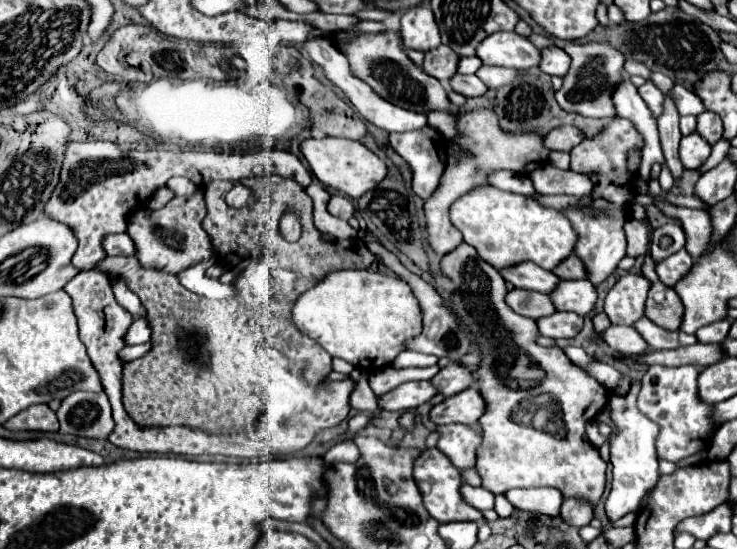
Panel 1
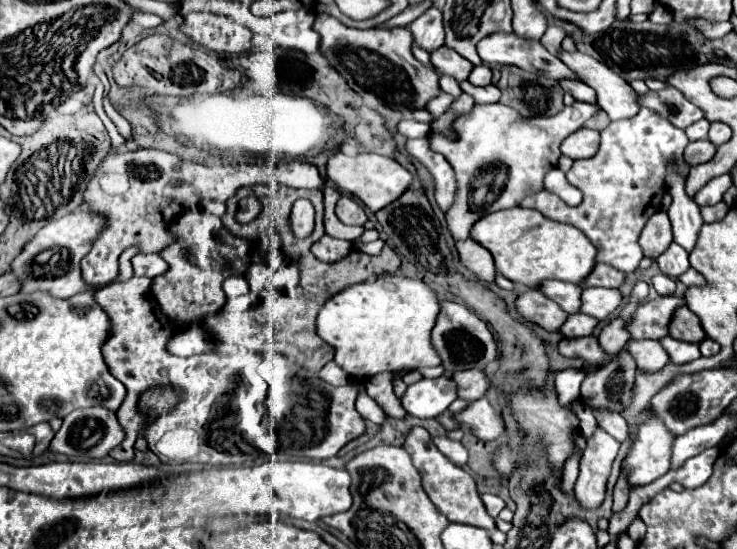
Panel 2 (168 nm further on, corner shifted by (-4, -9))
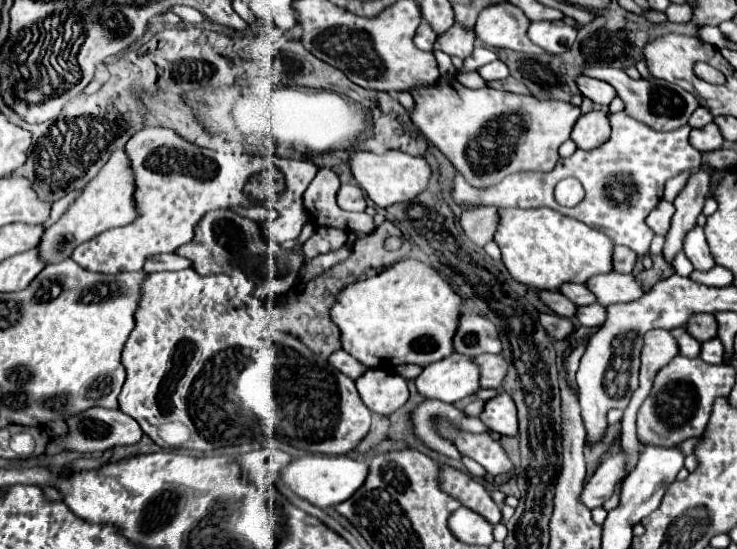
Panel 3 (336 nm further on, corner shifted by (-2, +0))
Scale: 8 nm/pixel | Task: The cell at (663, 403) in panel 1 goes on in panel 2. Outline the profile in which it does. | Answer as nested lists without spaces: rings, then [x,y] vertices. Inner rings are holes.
[[[649,407],[645,423],[639,427],[637,441],[623,461],[623,467],[629,473],[629,485],[631,487],[653,483],[655,479],[659,479],[661,475],[665,475],[671,469],[671,445],[673,445],[673,441],[675,441],[675,435],[663,425],[661,417]]]

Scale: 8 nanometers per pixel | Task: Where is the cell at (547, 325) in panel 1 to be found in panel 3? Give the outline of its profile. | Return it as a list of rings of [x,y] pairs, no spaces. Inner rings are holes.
[[[591,304],[591,306],[579,308],[579,312],[577,312],[575,318],[577,318],[577,322],[579,322],[581,326],[599,328],[599,326],[605,324],[605,320],[607,320],[607,310],[605,310],[605,306],[601,306],[601,304]]]

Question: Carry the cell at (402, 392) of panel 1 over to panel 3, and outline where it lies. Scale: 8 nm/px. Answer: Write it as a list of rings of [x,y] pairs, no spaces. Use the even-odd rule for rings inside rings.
[[[455,352],[447,360],[439,360],[423,368],[415,382],[423,398],[457,402],[479,390],[479,368],[473,358],[457,356]]]

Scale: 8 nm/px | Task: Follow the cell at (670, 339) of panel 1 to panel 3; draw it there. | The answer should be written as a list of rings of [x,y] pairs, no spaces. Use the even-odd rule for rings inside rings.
[[[675,328],[671,334],[677,338],[677,344],[679,344],[679,350],[683,356],[699,356],[701,342],[695,340],[685,328]]]

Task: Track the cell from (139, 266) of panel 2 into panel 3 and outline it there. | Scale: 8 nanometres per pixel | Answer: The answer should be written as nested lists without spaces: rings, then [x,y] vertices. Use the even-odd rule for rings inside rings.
[[[159,254],[147,260],[143,266],[145,272],[175,272],[175,270],[185,270],[191,266],[191,260],[181,258],[177,254]]]

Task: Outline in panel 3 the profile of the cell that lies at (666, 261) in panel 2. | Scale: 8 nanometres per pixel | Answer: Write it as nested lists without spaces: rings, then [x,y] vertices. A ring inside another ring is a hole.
[[[679,252],[679,254],[675,256],[675,260],[673,260],[673,270],[675,270],[679,276],[689,276],[695,268],[693,268],[693,264],[689,262],[689,258],[685,256],[685,252]]]

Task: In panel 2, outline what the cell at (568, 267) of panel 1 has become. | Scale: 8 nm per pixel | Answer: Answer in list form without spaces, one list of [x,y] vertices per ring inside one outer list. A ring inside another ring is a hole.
[[[599,263],[585,277],[585,281],[581,283],[581,287],[583,289],[587,289],[587,287],[621,287],[623,279],[625,279],[625,273],[619,273],[615,267]]]

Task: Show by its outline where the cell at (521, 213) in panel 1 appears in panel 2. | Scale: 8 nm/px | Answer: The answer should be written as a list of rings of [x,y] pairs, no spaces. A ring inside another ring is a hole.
[[[525,207],[503,209],[481,217],[471,227],[469,237],[491,251],[497,271],[503,277],[531,289],[539,287],[545,279],[559,279],[579,285],[595,265],[597,249],[579,229],[573,225],[555,223],[543,217],[539,211]]]

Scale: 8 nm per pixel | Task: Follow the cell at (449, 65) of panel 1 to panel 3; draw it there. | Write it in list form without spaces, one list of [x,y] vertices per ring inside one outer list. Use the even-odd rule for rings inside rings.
[[[453,24],[449,28],[449,32],[443,32],[437,42],[435,48],[447,52],[449,56],[459,56],[459,58],[467,58],[473,52],[473,44],[475,44],[475,30],[463,28],[461,24]]]

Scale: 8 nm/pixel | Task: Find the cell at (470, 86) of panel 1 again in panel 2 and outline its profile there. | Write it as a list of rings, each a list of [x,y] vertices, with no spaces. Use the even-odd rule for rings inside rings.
[[[469,81],[461,83],[463,93],[471,95],[475,99],[475,103],[497,103],[501,97],[501,91],[495,85],[487,85],[487,87],[475,87]]]

